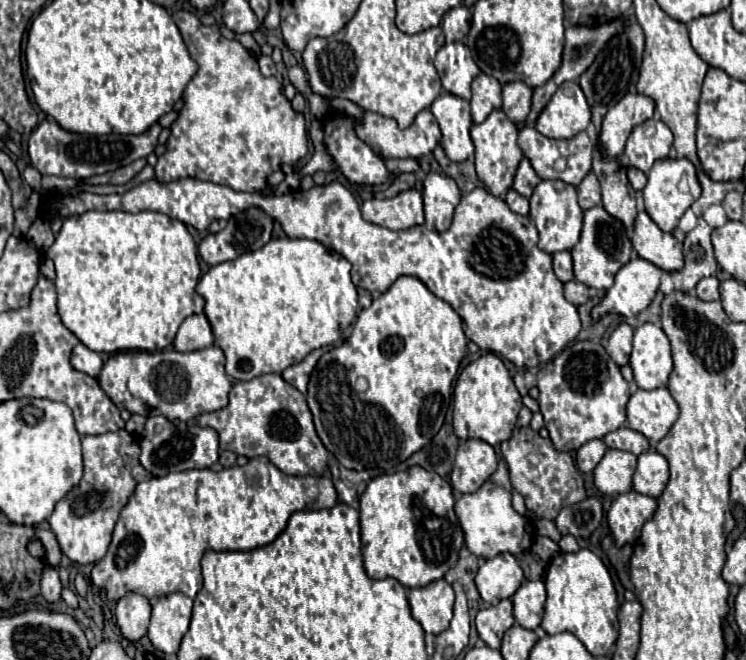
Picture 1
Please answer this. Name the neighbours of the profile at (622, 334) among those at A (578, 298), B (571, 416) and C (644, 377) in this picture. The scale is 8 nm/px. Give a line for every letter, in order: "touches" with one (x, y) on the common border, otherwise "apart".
A: apart
B: touches (610, 356)
C: touches (632, 344)

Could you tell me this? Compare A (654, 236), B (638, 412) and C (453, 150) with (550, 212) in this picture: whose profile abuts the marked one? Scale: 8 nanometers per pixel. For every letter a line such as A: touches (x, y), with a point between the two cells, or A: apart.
A: apart
B: apart
C: apart

